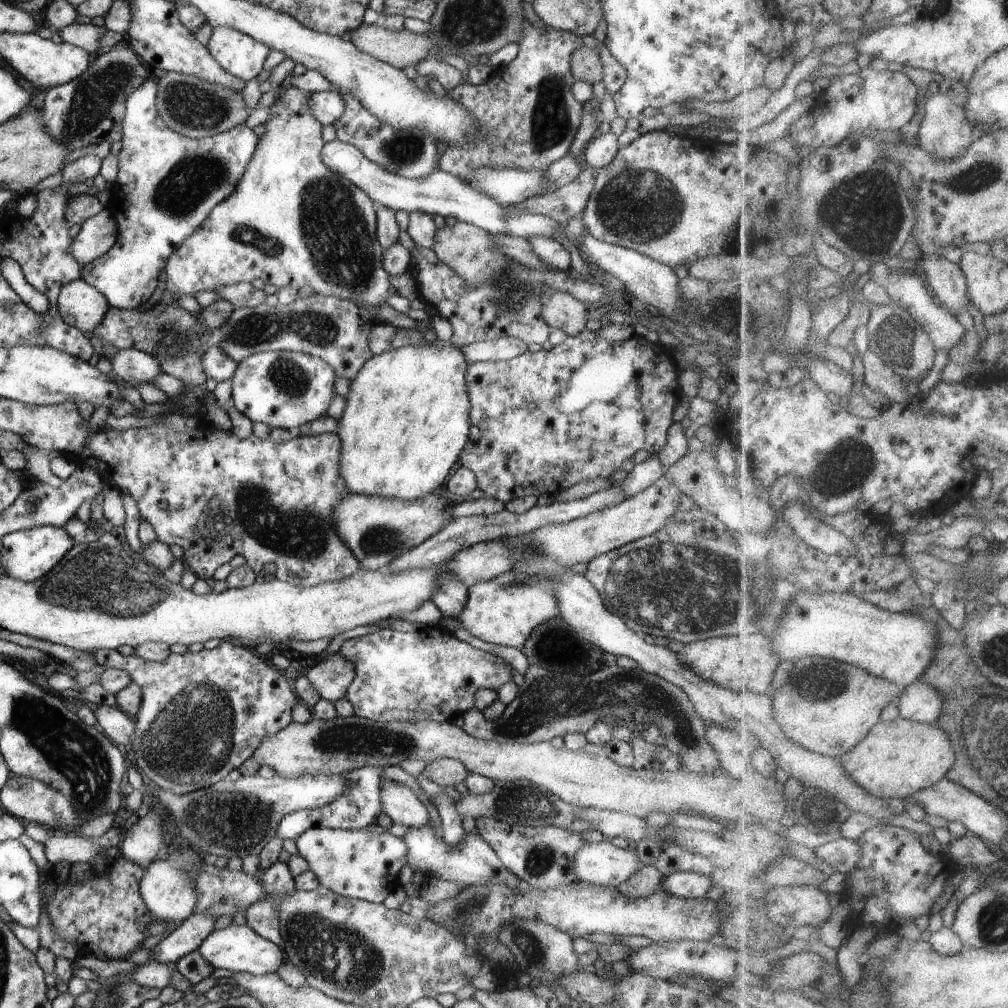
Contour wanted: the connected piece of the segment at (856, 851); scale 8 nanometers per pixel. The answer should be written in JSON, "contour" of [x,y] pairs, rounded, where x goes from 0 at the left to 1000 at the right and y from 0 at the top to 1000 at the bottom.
{"contour":[[[832,831],[813,841],[809,846],[833,866],[844,866],[855,850],[855,843],[850,833]]]}

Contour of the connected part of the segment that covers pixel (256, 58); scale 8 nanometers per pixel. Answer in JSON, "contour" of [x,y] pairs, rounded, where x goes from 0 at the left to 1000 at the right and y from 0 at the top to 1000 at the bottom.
{"contour":[[[225,27],[212,29],[204,46],[226,74],[244,82],[255,78],[268,54],[265,45]]]}

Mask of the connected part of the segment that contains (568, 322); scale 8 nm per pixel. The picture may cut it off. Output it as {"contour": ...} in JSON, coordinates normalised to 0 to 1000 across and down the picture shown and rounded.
{"contour":[[[545,283],[537,284],[537,313],[549,326],[558,326],[564,334],[572,334],[582,321],[583,308],[564,291]]]}

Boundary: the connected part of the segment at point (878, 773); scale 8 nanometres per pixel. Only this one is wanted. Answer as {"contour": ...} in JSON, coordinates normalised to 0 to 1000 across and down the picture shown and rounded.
{"contour":[[[892,710],[885,716],[873,716],[854,738],[833,752],[841,769],[863,789],[873,793],[904,794],[910,787],[927,781],[938,773],[948,759],[948,750],[943,731],[933,720],[909,717]]]}

